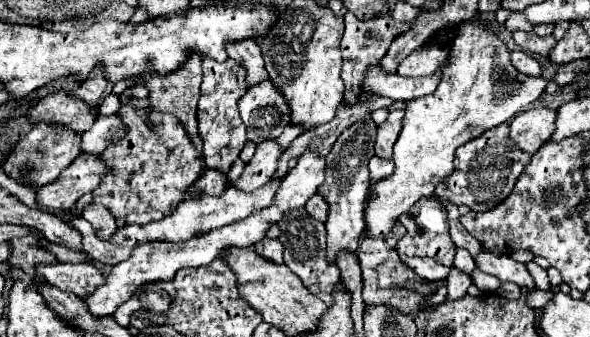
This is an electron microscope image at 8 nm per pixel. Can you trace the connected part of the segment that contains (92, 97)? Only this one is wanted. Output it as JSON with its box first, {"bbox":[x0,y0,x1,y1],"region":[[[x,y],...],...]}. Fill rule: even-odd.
{"bbox":[74,69,108,107],"region":[[[96,69],[96,71],[92,73],[92,77],[90,77],[84,85],[80,85],[78,91],[74,93],[74,95],[78,95],[78,99],[86,101],[86,105],[96,107],[96,105],[100,103],[100,99],[104,97],[104,91],[106,91],[108,83],[106,83],[106,79],[104,79],[100,73],[102,73],[102,71]]]}

